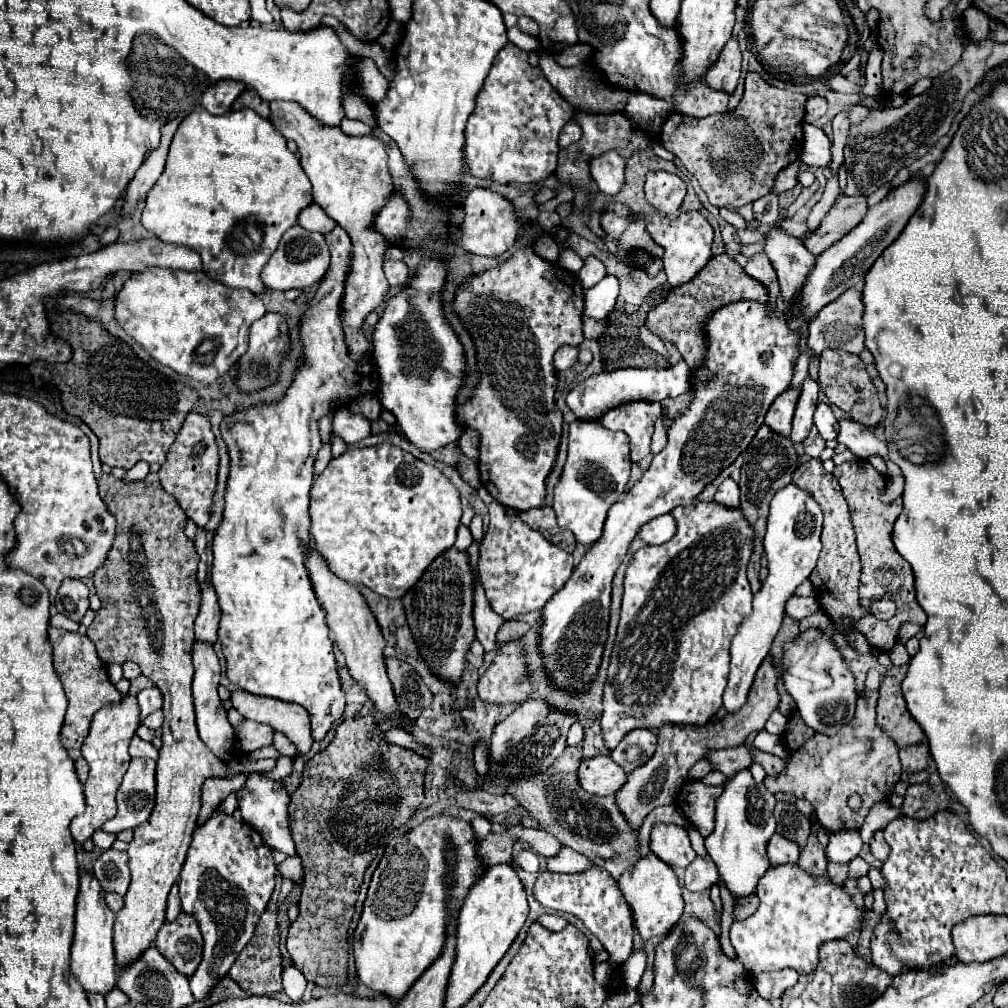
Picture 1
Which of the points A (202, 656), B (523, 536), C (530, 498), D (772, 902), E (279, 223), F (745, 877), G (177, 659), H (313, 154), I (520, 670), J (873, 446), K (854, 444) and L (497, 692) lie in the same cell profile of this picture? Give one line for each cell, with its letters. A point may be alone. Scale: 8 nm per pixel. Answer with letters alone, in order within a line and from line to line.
A
B
C
D
E
F
G
H
I L
J K

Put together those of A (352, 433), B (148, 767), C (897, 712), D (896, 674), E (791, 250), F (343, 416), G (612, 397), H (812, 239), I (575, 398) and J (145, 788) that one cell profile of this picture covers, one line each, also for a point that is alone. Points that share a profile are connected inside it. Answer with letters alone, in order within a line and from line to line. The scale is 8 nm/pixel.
A F
B J
C D
E
G I
H

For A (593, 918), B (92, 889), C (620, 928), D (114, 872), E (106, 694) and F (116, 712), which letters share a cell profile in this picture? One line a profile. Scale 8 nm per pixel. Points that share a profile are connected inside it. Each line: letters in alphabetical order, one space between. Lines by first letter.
A C
B
D
E
F

